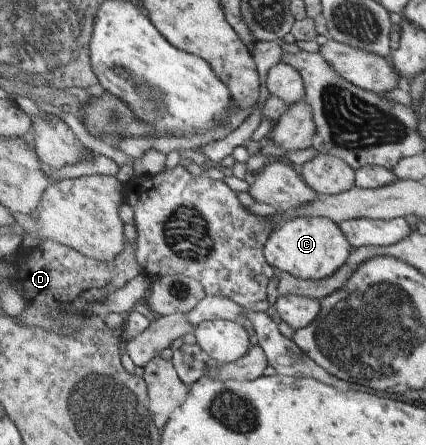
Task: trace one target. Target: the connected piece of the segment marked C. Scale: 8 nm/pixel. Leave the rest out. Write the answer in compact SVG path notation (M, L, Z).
M307 215L289 218L280 225L267 240L265 254L267 261L281 272L291 273L297 279L319 280L338 272L350 259L354 250L351 239L335 221L327 217Z

